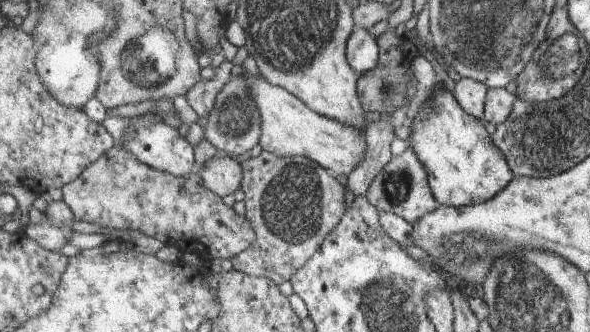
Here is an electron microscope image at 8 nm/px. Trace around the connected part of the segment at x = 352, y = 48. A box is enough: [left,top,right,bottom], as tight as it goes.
[346,28,380,75]

